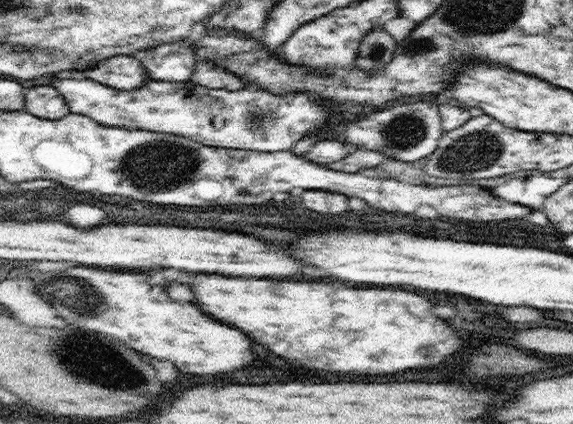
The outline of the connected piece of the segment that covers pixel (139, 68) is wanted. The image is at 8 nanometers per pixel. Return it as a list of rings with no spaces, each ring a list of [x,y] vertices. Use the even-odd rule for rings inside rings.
[[[117,55],[83,71],[87,79],[111,88],[132,91],[151,79],[143,63],[133,55]]]

